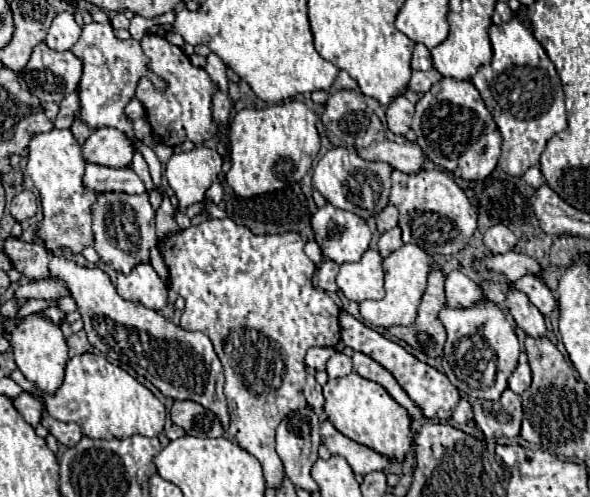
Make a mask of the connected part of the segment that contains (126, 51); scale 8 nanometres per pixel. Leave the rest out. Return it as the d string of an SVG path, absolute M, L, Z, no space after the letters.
M91 22L83 26L81 38L77 40L77 44L71 48L71 52L83 62L83 76L79 80L77 86L77 94L79 94L79 112L77 118L81 118L89 128L117 128L121 130L129 140L133 138L145 138L147 134L151 134L151 126L147 124L145 118L139 120L129 120L125 116L125 106L133 100L135 96L135 88L137 82L147 76L159 91L166 88L165 81L159 78L153 72L149 72L149 60L139 44L139 40L135 38L127 38L127 40L119 40L113 34L111 24L99 24L99 22Z

